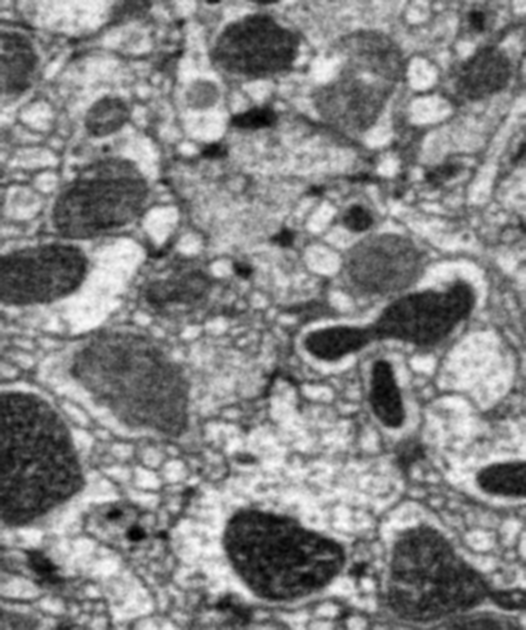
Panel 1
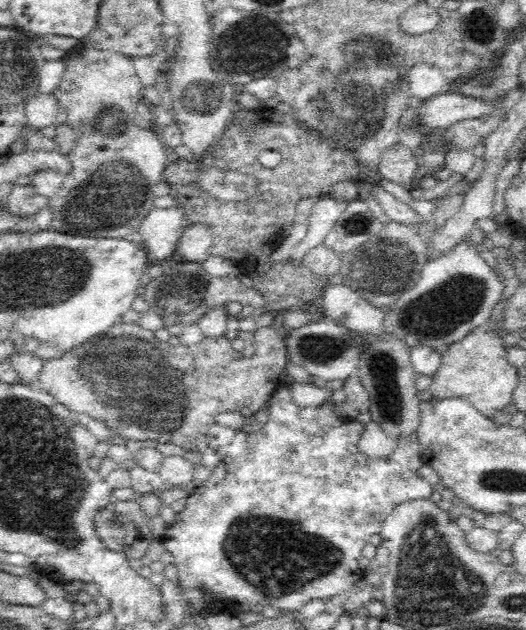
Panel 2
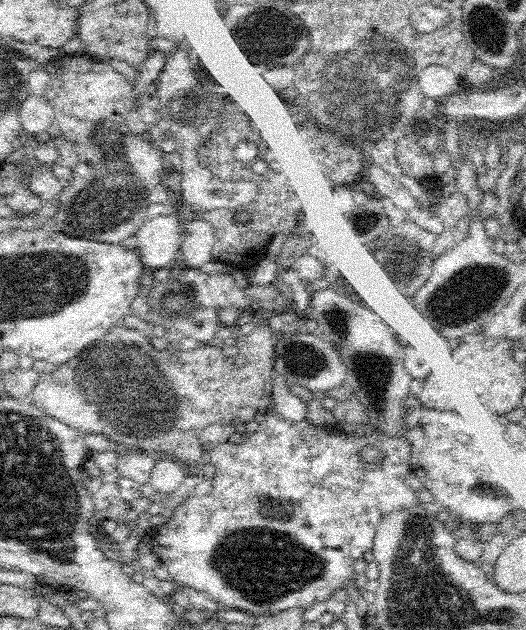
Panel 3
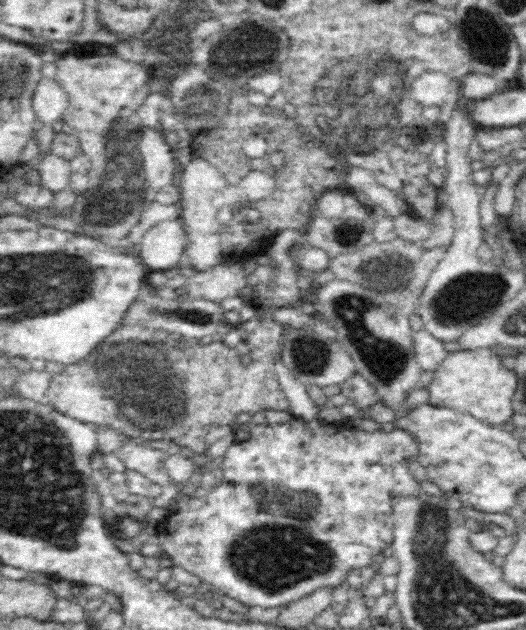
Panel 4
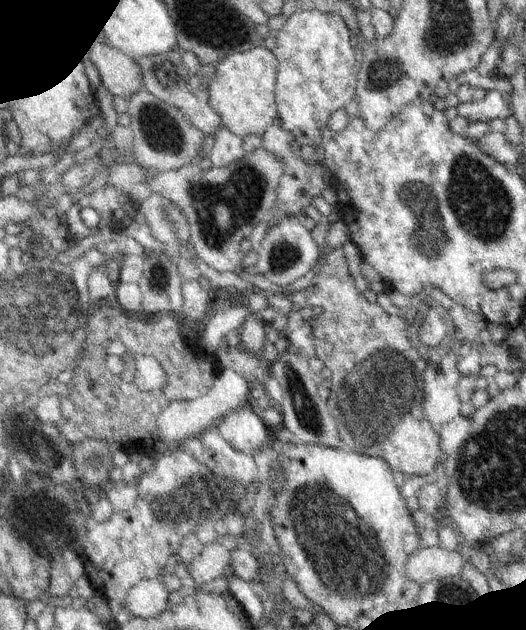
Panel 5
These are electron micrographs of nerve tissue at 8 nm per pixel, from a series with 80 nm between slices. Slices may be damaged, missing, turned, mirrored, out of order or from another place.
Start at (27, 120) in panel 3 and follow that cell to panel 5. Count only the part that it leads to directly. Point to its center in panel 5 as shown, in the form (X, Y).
(148, 597)

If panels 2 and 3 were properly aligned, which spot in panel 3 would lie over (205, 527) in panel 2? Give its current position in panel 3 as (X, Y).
(195, 534)

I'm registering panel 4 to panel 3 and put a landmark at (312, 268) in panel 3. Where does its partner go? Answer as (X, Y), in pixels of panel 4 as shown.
(323, 260)

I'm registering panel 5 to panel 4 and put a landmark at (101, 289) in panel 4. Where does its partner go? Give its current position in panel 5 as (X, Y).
(305, 473)

